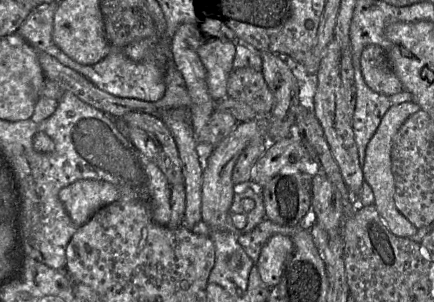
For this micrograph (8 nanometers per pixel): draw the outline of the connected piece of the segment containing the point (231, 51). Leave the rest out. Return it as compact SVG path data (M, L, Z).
M216 39L206 40L198 55L207 72L207 85L211 97L221 100L227 96L227 82L233 69L236 43Z

